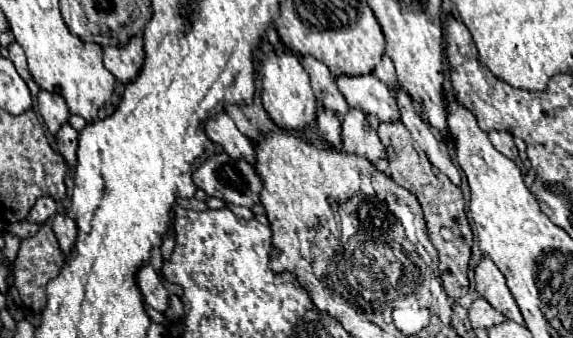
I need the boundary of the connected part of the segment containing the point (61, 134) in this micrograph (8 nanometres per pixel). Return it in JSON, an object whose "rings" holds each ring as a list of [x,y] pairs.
{"rings":[[[65,122],[65,124],[57,130],[57,134],[55,134],[57,148],[59,148],[59,152],[63,154],[63,158],[65,158],[69,164],[75,164],[75,162],[77,162],[77,156],[75,156],[77,136],[79,136],[79,132],[77,132],[69,122]]]}

